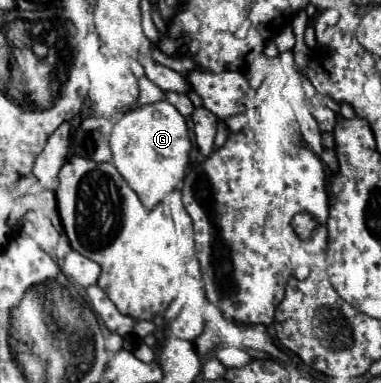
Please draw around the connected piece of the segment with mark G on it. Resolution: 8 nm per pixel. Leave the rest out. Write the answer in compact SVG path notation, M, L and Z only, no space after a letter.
M169 101L139 105L125 111L111 131L113 165L139 195L145 207L155 207L183 181L192 146L185 117Z

